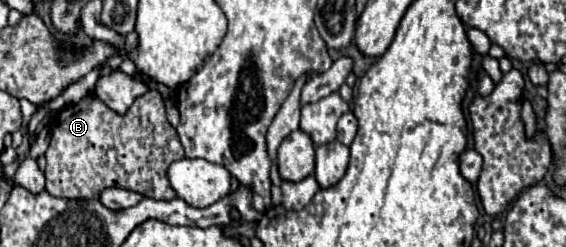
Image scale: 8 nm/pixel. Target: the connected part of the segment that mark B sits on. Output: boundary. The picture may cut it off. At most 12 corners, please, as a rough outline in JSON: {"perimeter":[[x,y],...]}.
{"perimeter":[[160,92],[124,116],[86,96],[56,116],[46,192],[172,200],[184,158]]}

